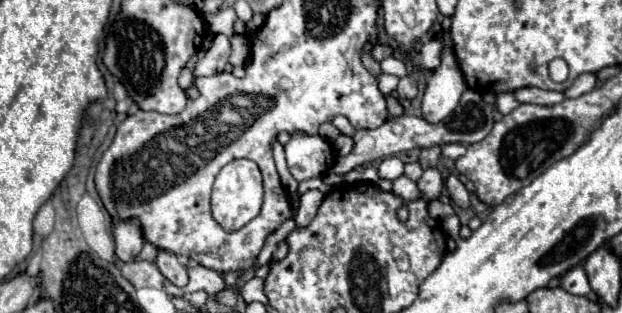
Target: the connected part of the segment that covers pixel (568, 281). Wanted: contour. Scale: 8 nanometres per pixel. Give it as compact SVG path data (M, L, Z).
M580 265L572 267L568 273L564 273L562 287L572 295L582 295L582 297L592 295L592 289L586 287L586 271Z

